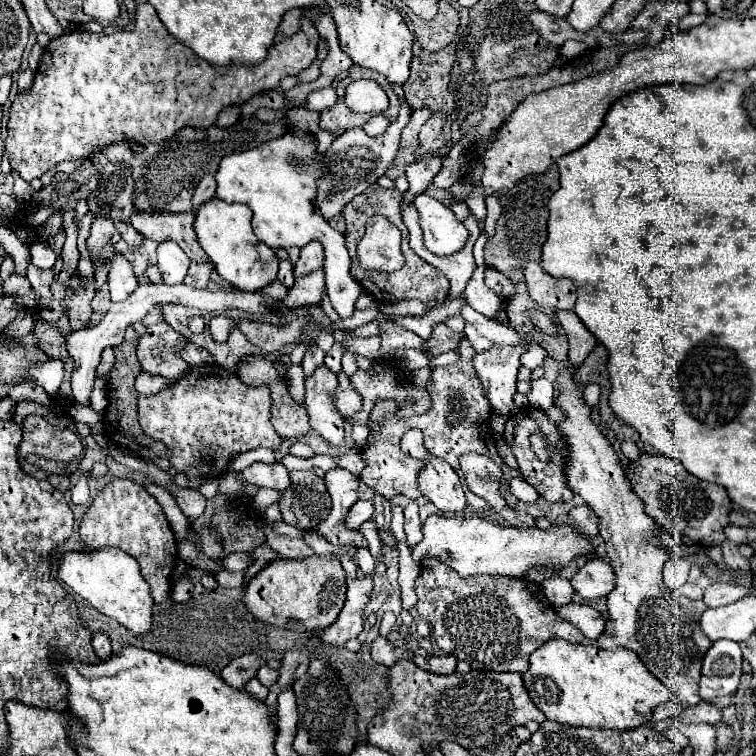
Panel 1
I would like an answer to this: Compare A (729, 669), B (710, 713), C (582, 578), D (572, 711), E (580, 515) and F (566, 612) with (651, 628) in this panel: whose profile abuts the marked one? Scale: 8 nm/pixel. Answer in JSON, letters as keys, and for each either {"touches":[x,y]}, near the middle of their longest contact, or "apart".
{"A":{"touches":[700,672]},"B":{"touches":[696,704]},"C":{"touches":[614,578]},"D":{"touches":[643,664]},"E":{"touches":[596,515]},"F":{"touches":[602,630]}}

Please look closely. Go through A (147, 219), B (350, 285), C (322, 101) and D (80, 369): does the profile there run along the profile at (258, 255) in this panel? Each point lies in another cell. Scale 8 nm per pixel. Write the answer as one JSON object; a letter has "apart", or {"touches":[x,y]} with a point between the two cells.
{"A":{"touches":[197,239]},"B":{"touches":[250,222]},"C":"apart","D":{"touches":[249,291]}}

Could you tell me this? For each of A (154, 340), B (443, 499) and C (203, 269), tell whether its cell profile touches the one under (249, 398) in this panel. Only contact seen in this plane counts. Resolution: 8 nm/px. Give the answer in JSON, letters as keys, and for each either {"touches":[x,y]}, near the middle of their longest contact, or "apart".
{"A":{"touches":[184,374]},"B":"apart","C":"apart"}

